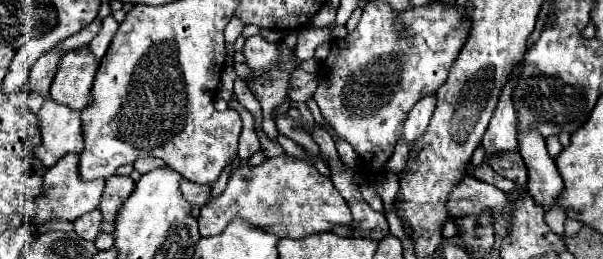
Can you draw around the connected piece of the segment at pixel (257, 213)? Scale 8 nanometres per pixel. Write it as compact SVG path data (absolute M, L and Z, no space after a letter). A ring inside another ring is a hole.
M288 154L268 158L260 166L242 166L232 174L224 194L210 200L198 216L200 234L220 234L234 218L244 218L284 238L304 238L316 232L330 232L336 224L350 226L352 212L348 202L340 196L334 184L322 176L314 166L296 160ZM276 206L276 208L274 208Z

